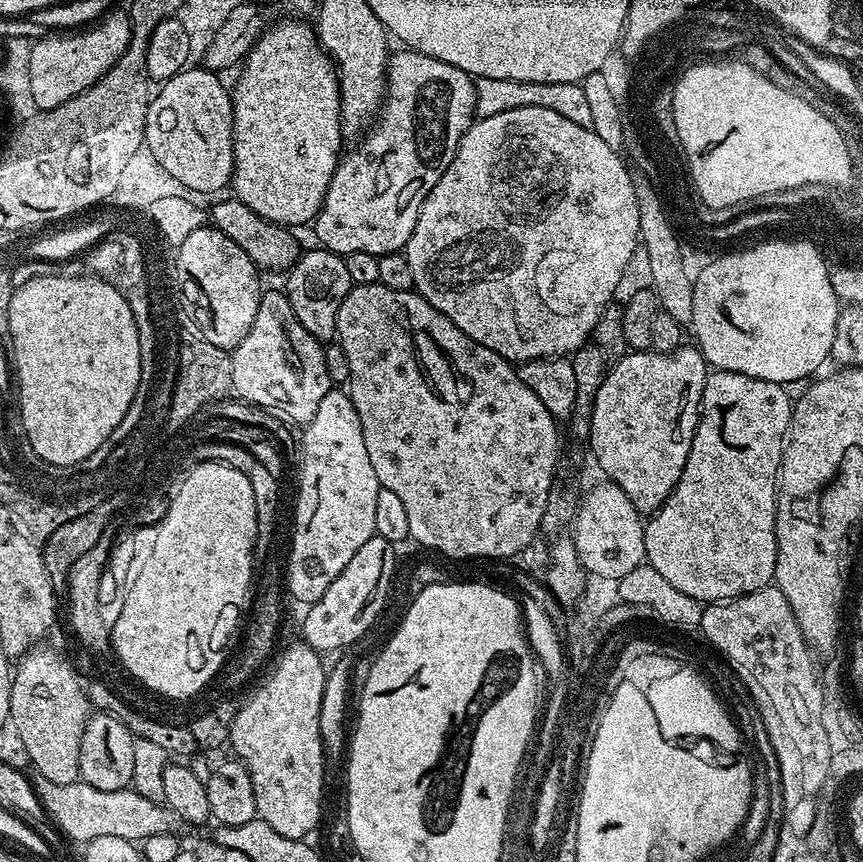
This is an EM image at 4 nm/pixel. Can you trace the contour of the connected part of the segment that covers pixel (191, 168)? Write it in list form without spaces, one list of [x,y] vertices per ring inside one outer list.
[[[189,66],[163,81],[148,101],[144,143],[162,164],[168,180],[177,180],[181,189],[192,194],[220,192],[232,178],[232,93],[220,79],[208,68]]]

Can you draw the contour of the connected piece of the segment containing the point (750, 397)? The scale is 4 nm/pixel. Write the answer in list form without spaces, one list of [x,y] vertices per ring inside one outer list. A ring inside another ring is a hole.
[[[709,371],[700,403],[700,421],[682,478],[678,478],[664,505],[647,517],[644,526],[647,564],[682,594],[690,594],[690,598],[701,602],[723,602],[737,600],[773,583],[778,558],[776,486],[793,403],[785,385],[737,372]]]

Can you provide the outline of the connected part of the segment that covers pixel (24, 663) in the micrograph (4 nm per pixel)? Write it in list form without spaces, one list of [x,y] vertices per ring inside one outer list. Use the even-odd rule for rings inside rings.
[[[45,646],[33,647],[27,655],[21,656],[18,663],[15,665],[14,671],[12,673],[12,689],[10,690],[10,718],[17,723],[18,731],[20,737],[23,739],[23,744],[26,746],[27,753],[29,755],[29,762],[31,767],[35,771],[40,772],[45,775],[46,778],[50,779],[54,783],[74,783],[81,779],[79,770],[79,754],[80,747],[82,746],[83,734],[87,730],[87,724],[90,719],[90,703],[89,703],[89,693],[86,691],[85,685],[82,686],[82,677],[76,672],[73,661],[68,660],[60,652],[55,652],[52,648],[44,648]]]

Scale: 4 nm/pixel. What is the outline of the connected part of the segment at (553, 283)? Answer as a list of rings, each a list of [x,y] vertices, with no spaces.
[[[521,106],[519,110],[490,114],[490,118],[473,119],[454,154],[454,162],[450,162],[446,174],[442,174],[434,190],[430,190],[422,202],[414,234],[410,234],[408,239],[406,255],[410,271],[414,274],[415,291],[419,292],[423,300],[430,302],[434,310],[446,314],[446,318],[450,318],[450,322],[454,322],[462,334],[474,338],[474,342],[494,350],[494,354],[502,358],[523,362],[546,360],[553,356],[567,357],[583,346],[590,330],[594,330],[594,322],[598,322],[608,305],[613,303],[618,278],[622,278],[622,270],[626,262],[630,262],[630,254],[634,254],[638,247],[640,215],[638,198],[634,198],[632,177],[625,157],[617,149],[602,142],[592,127],[577,126],[554,110],[546,110],[542,106]]]

